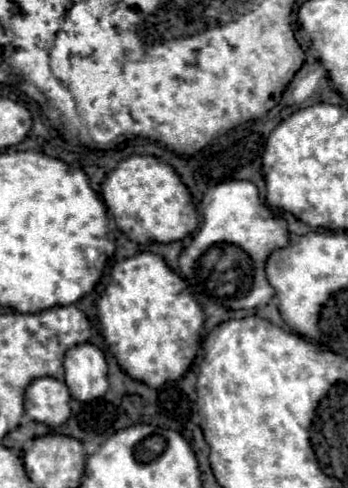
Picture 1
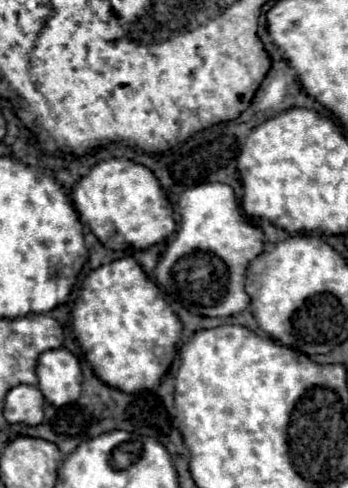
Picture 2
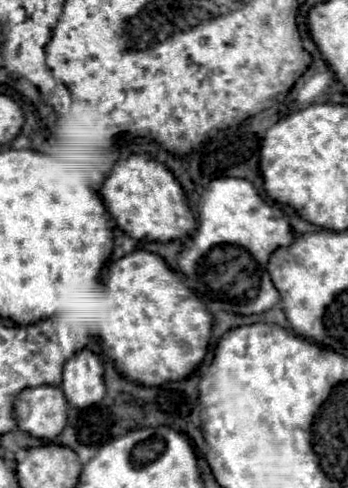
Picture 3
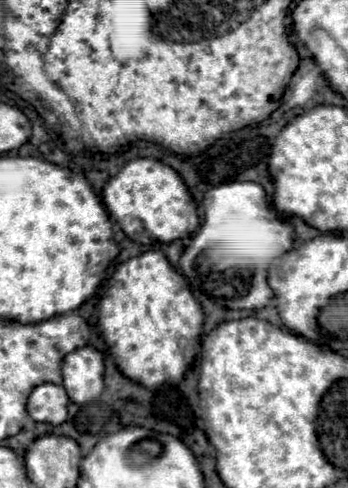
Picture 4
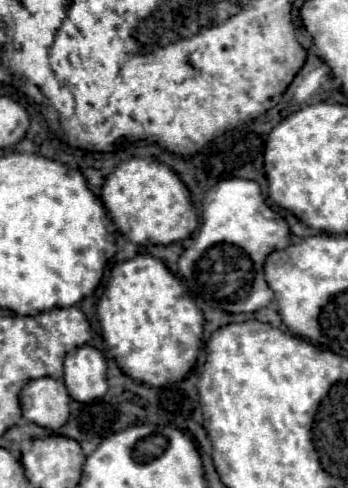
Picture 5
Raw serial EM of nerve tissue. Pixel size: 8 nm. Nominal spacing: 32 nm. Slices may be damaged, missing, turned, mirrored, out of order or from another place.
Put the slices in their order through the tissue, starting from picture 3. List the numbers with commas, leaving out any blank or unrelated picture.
3, 5, 1, 4, 2

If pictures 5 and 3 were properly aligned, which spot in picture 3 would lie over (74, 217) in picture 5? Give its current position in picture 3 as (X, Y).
(73, 215)

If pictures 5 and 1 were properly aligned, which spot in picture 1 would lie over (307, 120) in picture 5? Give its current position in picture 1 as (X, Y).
(306, 120)

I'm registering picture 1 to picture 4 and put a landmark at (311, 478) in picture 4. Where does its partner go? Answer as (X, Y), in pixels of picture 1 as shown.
(305, 487)

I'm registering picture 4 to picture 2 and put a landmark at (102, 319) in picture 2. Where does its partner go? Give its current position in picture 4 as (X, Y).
(128, 311)

